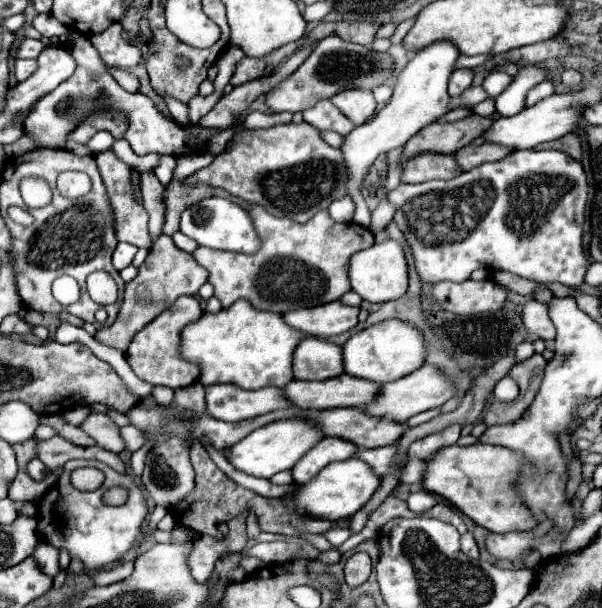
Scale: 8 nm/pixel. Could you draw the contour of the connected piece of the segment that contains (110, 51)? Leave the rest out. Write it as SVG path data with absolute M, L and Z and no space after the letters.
M114 22L100 34L90 36L90 42L98 48L102 60L114 68L134 68L142 60L142 50L128 42L122 34L122 26Z

